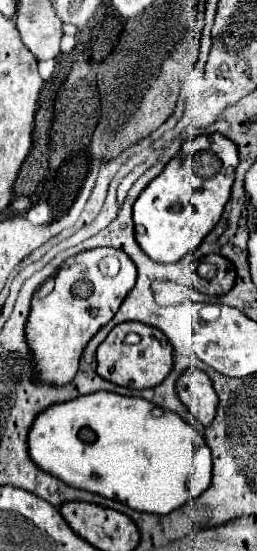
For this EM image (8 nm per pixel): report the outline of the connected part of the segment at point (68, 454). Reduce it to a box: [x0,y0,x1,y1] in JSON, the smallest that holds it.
[28,391,212,515]

